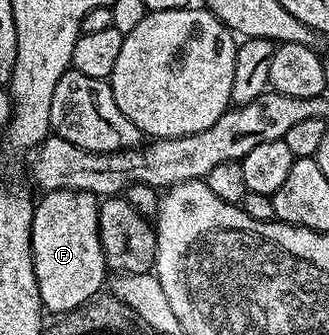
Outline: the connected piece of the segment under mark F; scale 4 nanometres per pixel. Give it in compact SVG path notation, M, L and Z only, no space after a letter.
M47 191L40 197L33 209L31 245L41 305L46 312L69 312L82 306L107 283L99 237L99 199L86 191Z

